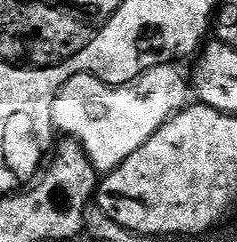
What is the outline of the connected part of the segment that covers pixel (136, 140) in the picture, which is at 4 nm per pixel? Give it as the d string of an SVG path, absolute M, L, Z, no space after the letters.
M176 63L160 64L129 84L104 84L98 76L72 76L59 90L51 118L58 133L80 140L98 173L113 172L169 117L186 107L191 96L187 76Z

